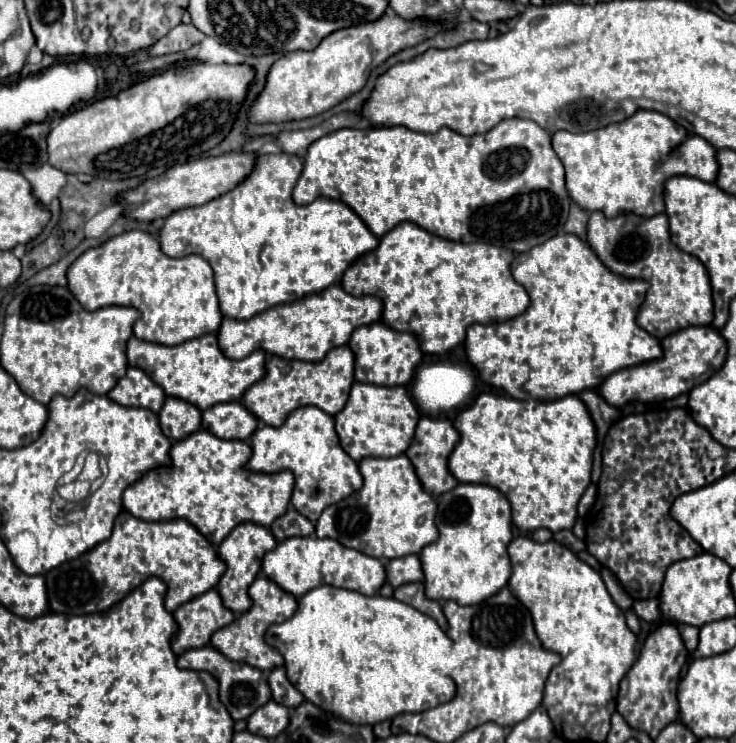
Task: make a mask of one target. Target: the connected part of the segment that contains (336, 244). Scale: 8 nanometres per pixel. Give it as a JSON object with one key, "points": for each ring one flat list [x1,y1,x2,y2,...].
{"points":[[279,153,255,159,251,175,237,185,235,191,213,199,201,207,187,207,171,213,159,233,161,251,169,257,185,257,199,253,215,271,215,287,219,307,225,317,251,319,253,315,279,305,297,301,309,293,317,293,337,283,343,271,363,253,377,247,379,239,369,231,361,217,345,203,320,197,311,205,299,207,291,199,291,191,301,175,303,163,297,155]]}

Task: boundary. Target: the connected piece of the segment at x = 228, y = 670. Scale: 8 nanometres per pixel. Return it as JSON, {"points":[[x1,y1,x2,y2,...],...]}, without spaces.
{"points":[[211,645,201,647,201,649,193,649,193,651,185,651,185,655,177,657,177,667,211,673,219,683,219,701,225,705,225,709,229,711,229,715,235,721,247,719,253,711,257,711,259,707,263,707,271,699,271,689,267,685,265,675,259,669,255,669,247,663,235,663,235,661,227,659,225,655,221,655,217,649,213,649]]}

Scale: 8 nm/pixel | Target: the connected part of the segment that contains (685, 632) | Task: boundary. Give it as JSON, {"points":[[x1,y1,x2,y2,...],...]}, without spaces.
{"points":[[677,625,681,631,681,637,689,649,689,655,695,651,697,647,697,635,699,635,699,627,691,627,691,625]]}

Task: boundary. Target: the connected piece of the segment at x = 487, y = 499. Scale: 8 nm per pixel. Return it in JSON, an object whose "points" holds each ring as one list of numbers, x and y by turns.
{"points":[[459,483,453,491,435,497,435,525,439,539,421,551,421,567,425,575,425,597,433,601,457,601,461,605,477,605,501,591,511,577,511,561,507,545,513,539,511,505,489,485]]}

